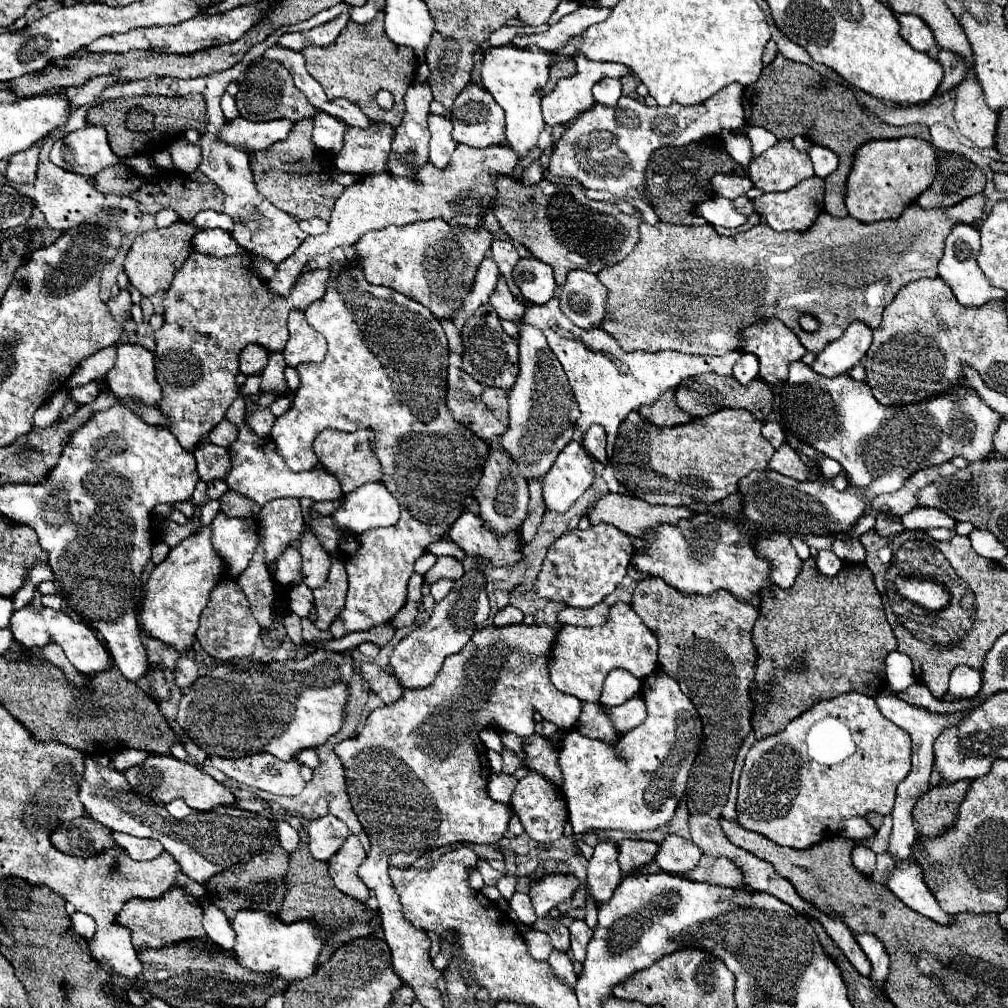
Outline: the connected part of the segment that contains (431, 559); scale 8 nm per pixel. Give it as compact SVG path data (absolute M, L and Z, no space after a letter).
M429 552L423 554L416 562L414 570L418 574L425 574L436 563L437 557Z

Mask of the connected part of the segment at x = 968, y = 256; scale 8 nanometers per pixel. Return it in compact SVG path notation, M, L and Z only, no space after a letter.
M955 225L949 233L949 237L945 239L945 253L939 261L939 277L943 281L947 281L957 297L957 301L965 307L979 307L979 305L985 305L987 301L993 301L993 299L1007 299L1007 293L1003 289L997 289L993 287L987 277L981 273L979 265L977 265L977 255L979 255L979 231L973 227L973 225Z

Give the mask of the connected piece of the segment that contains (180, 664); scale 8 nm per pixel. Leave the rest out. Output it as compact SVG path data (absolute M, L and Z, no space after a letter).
M187 655L179 657L177 663L175 663L175 669L173 669L173 675L175 675L175 683L181 689L193 685L193 681L197 679L197 665L195 665L195 661L191 657L187 657Z

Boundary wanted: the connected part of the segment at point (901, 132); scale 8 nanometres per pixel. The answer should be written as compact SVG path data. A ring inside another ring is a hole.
M777 53L775 61L763 69L761 77L753 85L745 87L743 111L745 111L747 125L765 127L777 139L781 139L781 137L791 139L795 135L801 135L801 137L807 137L813 143L817 141L819 145L837 153L839 167L829 177L825 177L825 211L835 217L847 215L847 209L843 203L845 183L847 183L847 177L853 167L855 151L863 143L871 141L871 139L901 139L907 135L931 141L929 127L925 127L925 125L907 125L907 127L887 125L887 123L879 121L877 117L873 117L873 113L869 113L867 109L863 109L855 101L855 97L849 89L845 89L843 85L837 85L837 83L823 87L821 75L817 71L813 71L809 65L789 61L781 53ZM829 95L831 95L831 113L821 113L821 111L825 111L823 107L829 101Z

